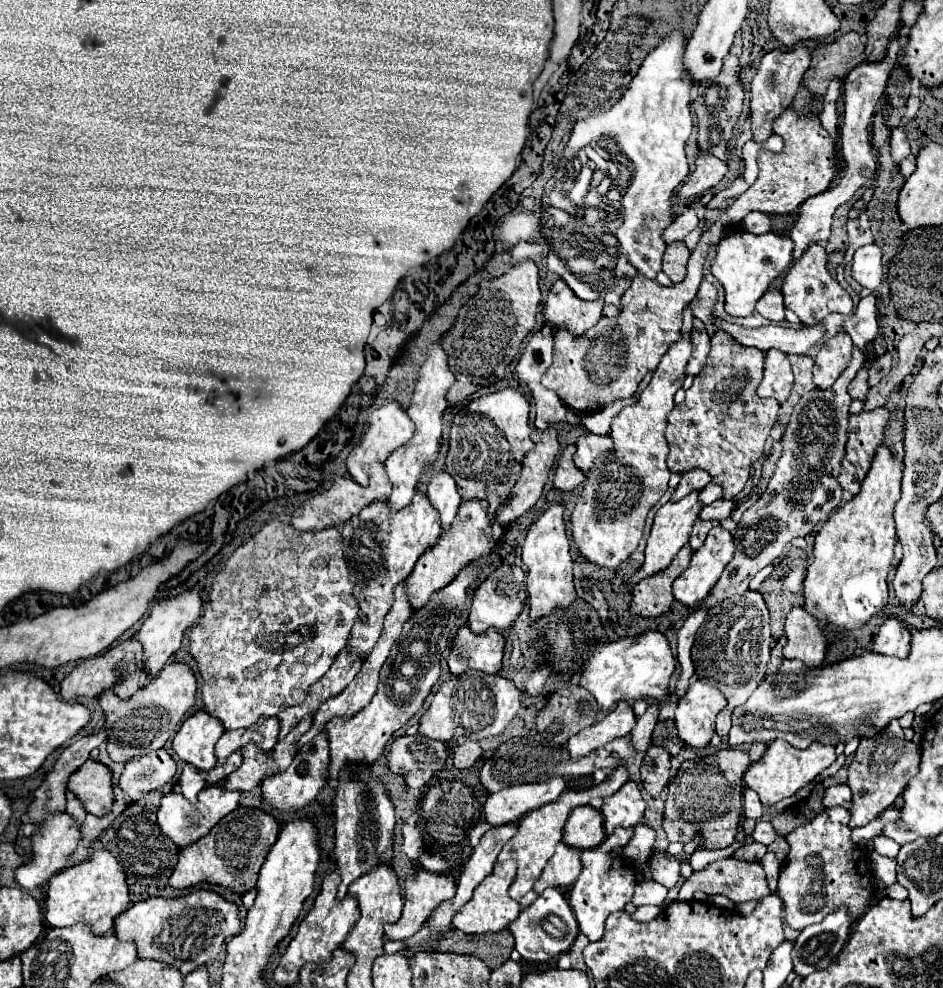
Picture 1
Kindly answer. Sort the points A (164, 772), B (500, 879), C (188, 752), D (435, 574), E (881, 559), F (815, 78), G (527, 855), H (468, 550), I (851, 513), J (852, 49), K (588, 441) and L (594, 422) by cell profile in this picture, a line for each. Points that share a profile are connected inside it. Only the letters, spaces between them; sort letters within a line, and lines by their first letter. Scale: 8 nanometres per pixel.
A
B
C
D H
E I
F J
G
K
L

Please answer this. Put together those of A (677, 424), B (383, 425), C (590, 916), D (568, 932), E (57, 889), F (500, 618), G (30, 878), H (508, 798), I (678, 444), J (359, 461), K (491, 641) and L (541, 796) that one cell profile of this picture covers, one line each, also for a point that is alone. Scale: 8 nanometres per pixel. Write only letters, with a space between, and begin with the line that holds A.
A I
B J
C
D
E
F
G
H L
K

